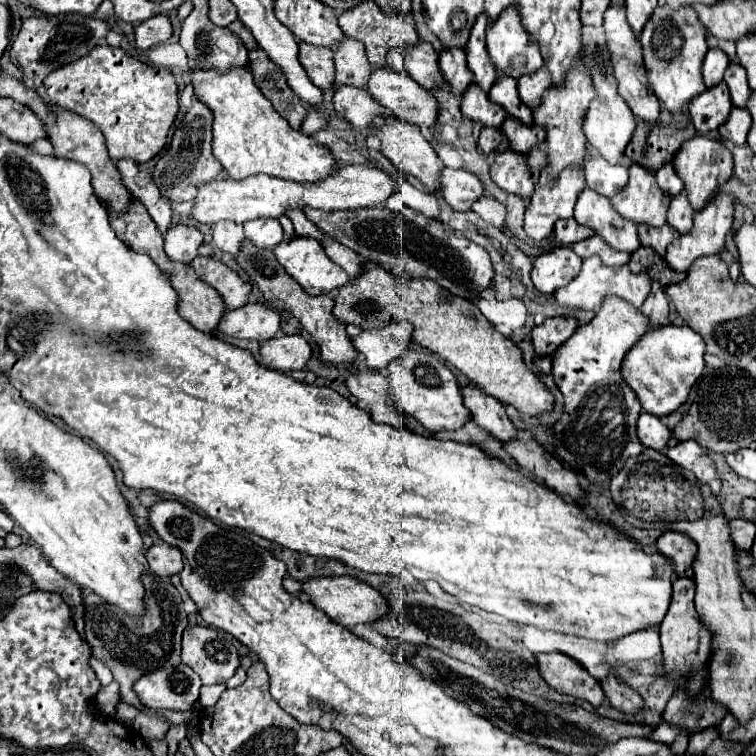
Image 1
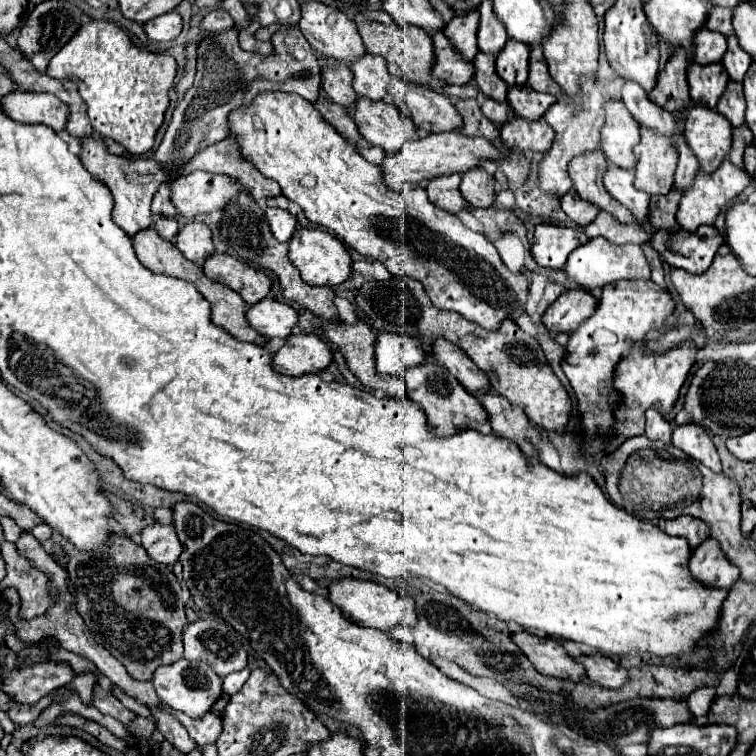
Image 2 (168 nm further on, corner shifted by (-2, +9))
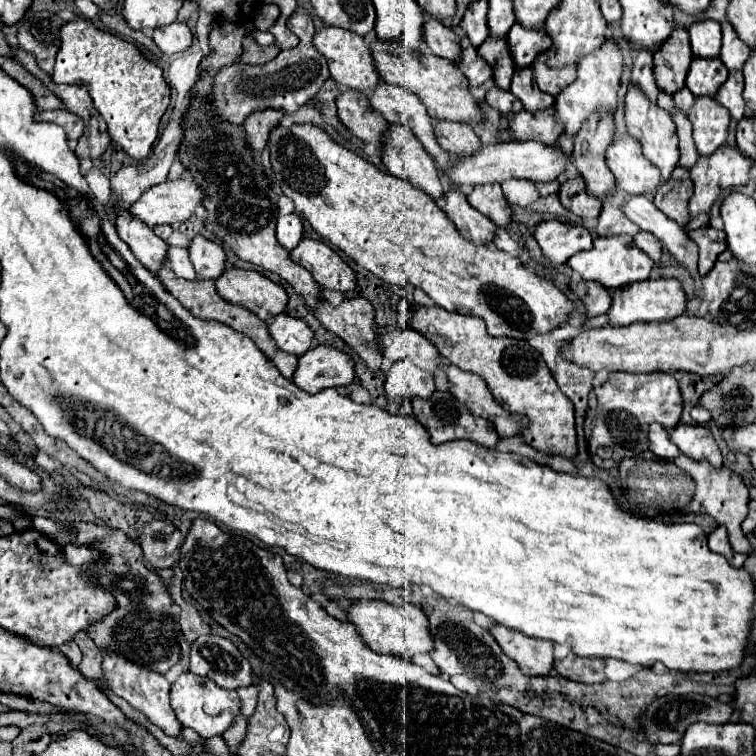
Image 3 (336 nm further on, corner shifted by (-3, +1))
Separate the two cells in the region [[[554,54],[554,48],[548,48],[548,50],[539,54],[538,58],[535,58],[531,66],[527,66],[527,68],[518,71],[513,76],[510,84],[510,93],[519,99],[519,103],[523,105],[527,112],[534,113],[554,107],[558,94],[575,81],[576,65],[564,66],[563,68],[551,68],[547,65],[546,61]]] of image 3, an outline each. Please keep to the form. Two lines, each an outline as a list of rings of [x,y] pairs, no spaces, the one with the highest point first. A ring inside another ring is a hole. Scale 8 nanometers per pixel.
[[[548,48],[545,52],[539,54],[538,58],[533,61],[534,82],[539,90],[557,97],[563,92],[569,84],[575,81],[576,65],[564,66],[563,68],[551,68],[546,61],[555,54],[554,48]]]
[[[533,66],[518,71],[510,84],[510,93],[519,99],[527,112],[539,112],[554,107],[556,97],[539,90],[534,82]]]

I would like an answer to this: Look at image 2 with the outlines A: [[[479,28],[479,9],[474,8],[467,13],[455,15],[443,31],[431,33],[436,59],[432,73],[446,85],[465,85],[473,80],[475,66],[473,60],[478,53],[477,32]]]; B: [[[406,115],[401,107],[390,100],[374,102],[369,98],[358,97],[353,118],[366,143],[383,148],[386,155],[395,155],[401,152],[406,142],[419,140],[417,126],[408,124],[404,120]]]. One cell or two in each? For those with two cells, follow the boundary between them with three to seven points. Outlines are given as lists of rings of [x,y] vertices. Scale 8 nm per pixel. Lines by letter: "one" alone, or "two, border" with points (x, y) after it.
A: two, border (443, 31), (453, 45), (467, 59), (472, 61)
B: one

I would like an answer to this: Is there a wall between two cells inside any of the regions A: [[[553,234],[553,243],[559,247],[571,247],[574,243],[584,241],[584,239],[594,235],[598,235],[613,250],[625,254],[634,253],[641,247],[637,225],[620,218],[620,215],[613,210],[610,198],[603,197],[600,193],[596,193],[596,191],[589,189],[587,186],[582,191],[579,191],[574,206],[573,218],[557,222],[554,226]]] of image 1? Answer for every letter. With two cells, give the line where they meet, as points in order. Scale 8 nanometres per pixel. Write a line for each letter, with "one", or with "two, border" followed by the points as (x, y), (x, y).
A: two, border (572, 218), (581, 225), (588, 226), (595, 234)

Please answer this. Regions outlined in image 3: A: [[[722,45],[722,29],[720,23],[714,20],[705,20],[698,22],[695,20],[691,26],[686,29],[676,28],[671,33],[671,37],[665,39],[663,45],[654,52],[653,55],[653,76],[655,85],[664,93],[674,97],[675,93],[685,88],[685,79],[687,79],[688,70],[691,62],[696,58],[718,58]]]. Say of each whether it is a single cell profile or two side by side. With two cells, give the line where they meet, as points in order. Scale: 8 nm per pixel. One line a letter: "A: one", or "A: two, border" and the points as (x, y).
A: two, border (688, 29), (689, 44), (694, 56)

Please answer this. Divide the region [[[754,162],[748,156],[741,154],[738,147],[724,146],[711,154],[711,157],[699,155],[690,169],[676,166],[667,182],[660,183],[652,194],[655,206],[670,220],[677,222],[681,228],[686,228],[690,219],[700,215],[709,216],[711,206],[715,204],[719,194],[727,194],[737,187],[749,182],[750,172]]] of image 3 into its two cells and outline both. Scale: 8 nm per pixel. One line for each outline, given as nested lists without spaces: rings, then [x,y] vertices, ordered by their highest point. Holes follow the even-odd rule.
[[[724,146],[711,154],[711,157],[699,155],[699,159],[689,169],[694,190],[688,202],[690,219],[696,219],[700,215],[709,216],[711,206],[715,204],[715,200],[717,200],[719,194],[727,194],[727,192],[731,192],[731,190],[736,190],[737,187],[747,184],[750,178],[749,170],[751,170],[753,164],[753,160],[741,154],[738,147]]]
[[[676,166],[667,182],[660,183],[652,194],[655,206],[670,220],[686,228],[690,222],[688,202],[693,195],[690,171],[686,167]]]

